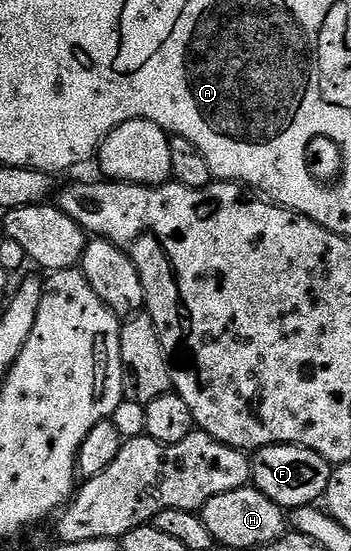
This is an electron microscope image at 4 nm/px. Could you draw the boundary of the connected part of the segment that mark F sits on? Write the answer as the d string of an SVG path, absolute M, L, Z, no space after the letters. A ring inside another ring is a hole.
M269 445L257 450L250 463L253 488L259 489L283 511L319 502L326 494L333 466L322 455L298 445Z

